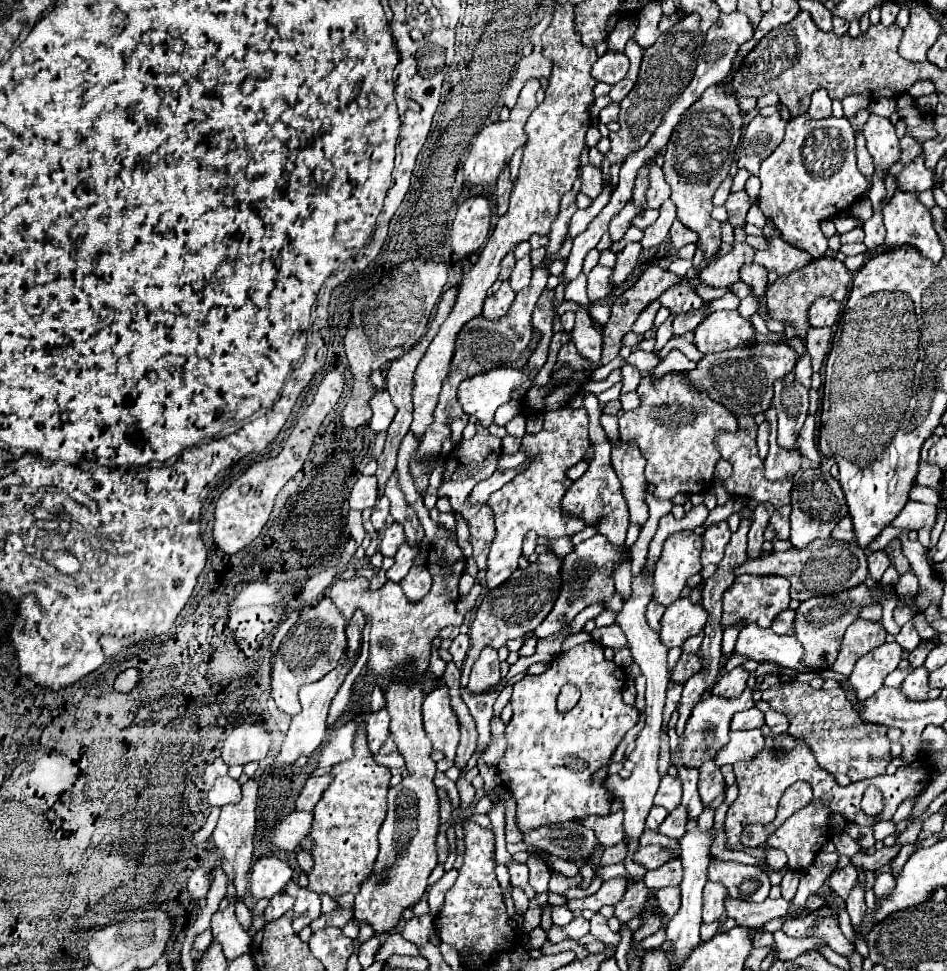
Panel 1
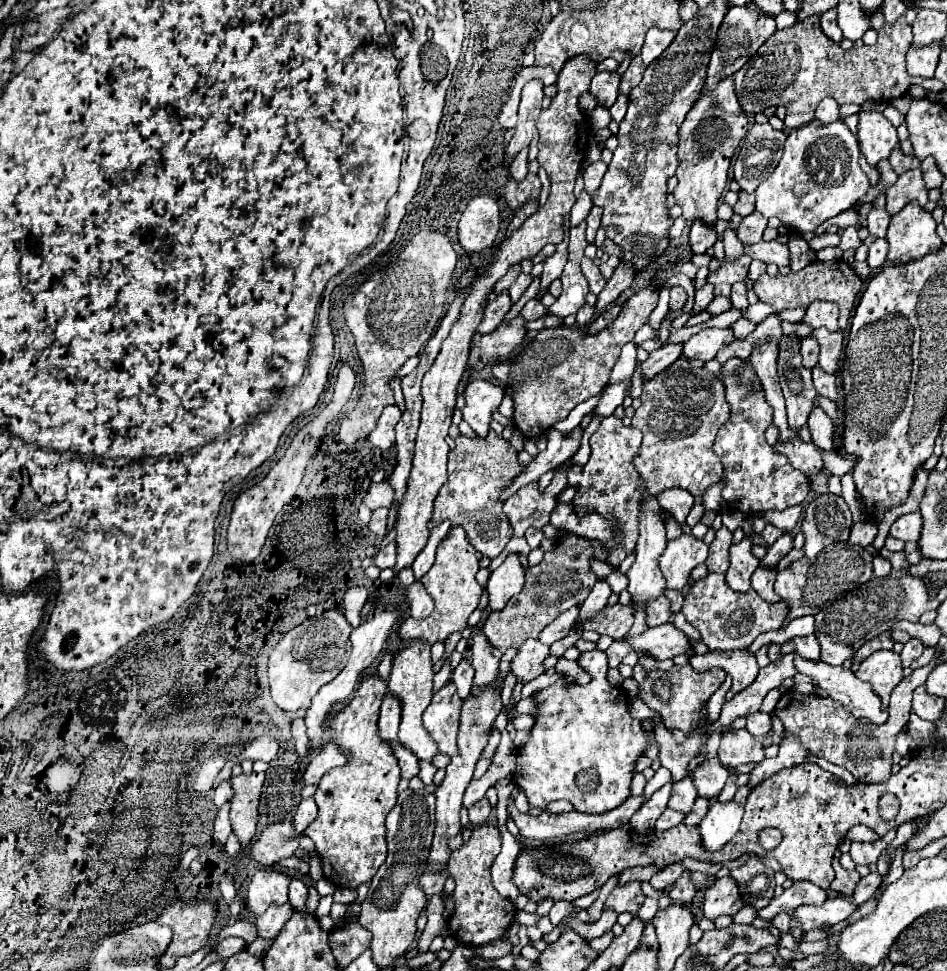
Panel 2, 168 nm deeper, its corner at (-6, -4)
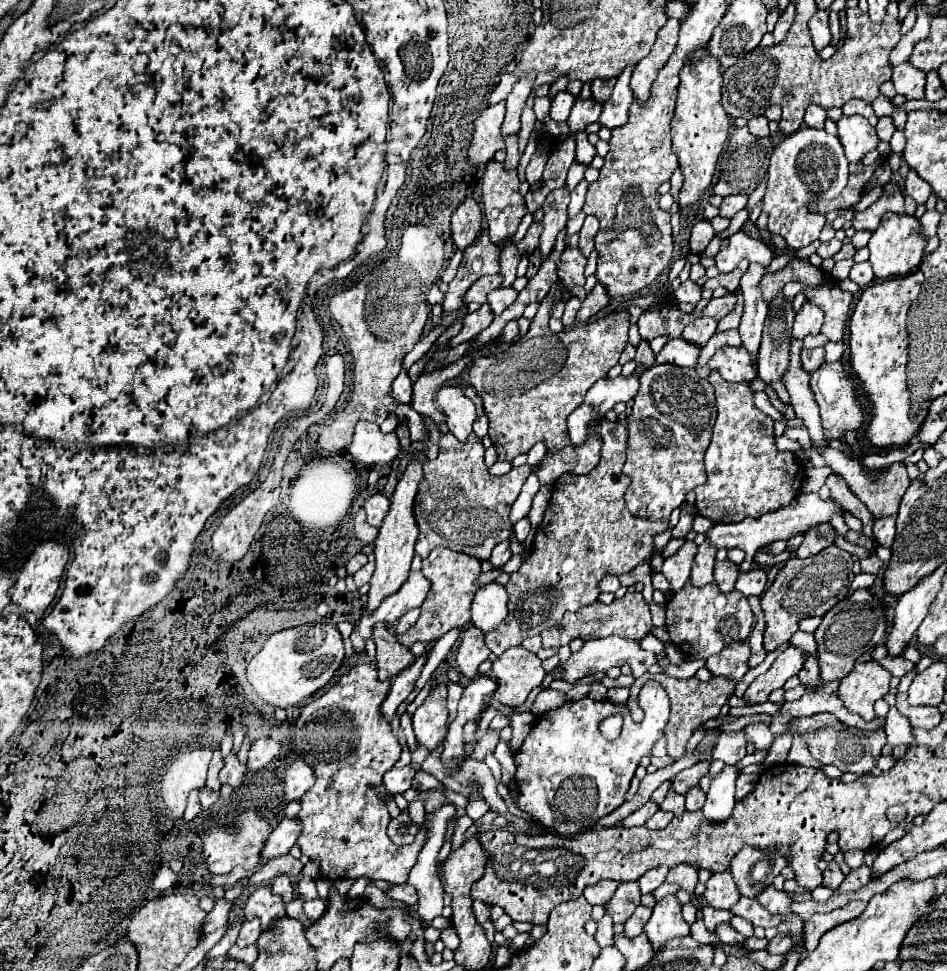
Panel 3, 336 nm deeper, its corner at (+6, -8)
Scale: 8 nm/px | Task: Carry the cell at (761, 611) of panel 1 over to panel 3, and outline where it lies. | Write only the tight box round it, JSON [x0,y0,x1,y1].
[666,581,754,659]

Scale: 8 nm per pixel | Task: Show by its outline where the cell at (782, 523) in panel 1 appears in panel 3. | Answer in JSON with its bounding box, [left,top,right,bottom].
[736,567,766,595]

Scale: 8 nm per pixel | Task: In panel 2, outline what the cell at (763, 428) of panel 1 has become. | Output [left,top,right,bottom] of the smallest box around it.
[773,438,823,477]

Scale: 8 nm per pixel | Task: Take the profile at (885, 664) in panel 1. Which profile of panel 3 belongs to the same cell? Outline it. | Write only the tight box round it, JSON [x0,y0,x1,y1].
[838,661,890,721]

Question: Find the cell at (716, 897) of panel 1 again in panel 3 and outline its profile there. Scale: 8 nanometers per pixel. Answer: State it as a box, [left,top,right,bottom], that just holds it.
[704,871,740,909]

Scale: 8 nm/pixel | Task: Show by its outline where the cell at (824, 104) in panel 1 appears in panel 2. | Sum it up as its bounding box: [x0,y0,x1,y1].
[816,97,840,123]

